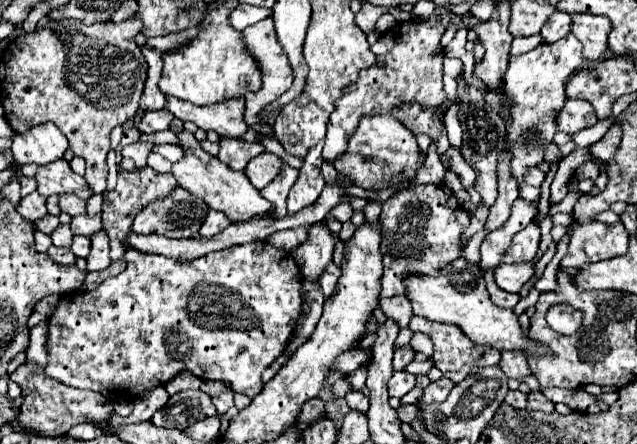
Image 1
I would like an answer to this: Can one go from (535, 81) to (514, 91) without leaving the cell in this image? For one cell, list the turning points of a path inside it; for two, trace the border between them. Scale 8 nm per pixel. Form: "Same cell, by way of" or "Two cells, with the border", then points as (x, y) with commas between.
Same cell, by way of (525, 83)

